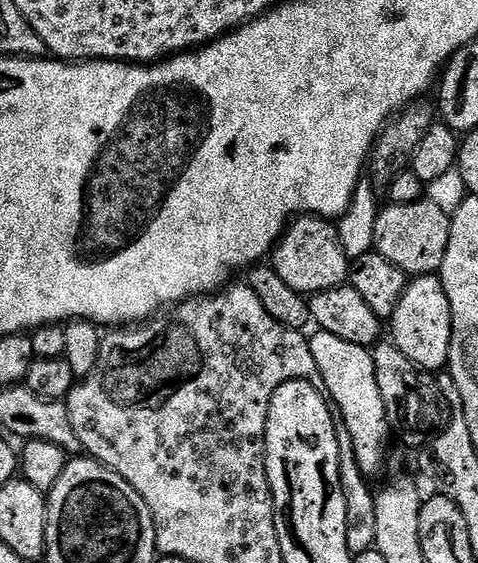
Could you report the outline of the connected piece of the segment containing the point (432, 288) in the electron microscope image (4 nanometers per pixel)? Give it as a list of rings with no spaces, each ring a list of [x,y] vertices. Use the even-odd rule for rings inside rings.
[[[428,275],[408,280],[405,295],[401,295],[401,303],[397,303],[397,311],[393,311],[389,319],[389,337],[419,370],[448,368],[451,308],[449,295],[445,295],[445,287],[438,276]]]

